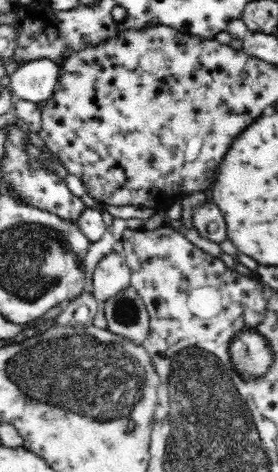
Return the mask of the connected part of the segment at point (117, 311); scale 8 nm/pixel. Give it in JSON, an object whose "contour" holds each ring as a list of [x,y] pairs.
{"contour":[[[133,286],[117,292],[104,300],[103,312],[107,321],[106,329],[141,345],[148,336],[150,316],[143,297]]]}

